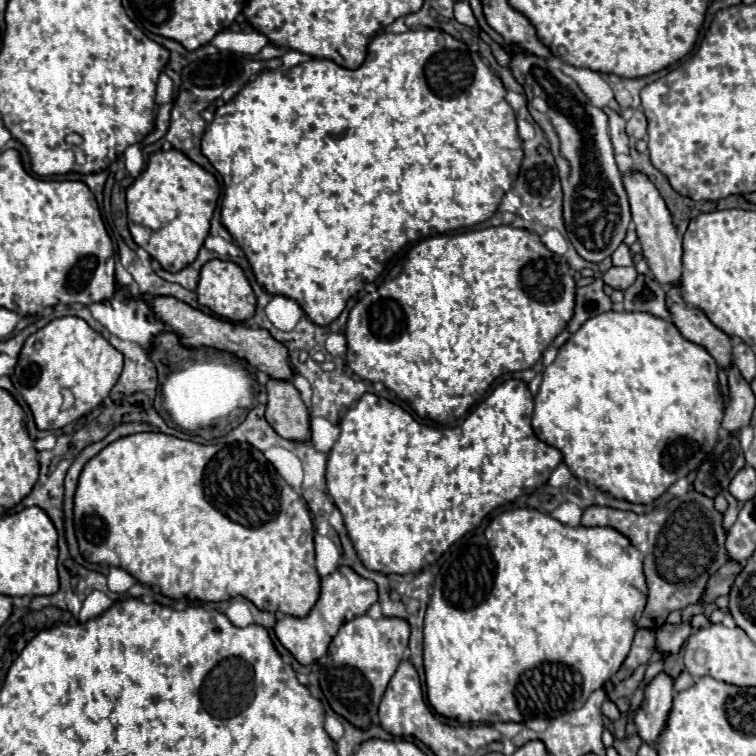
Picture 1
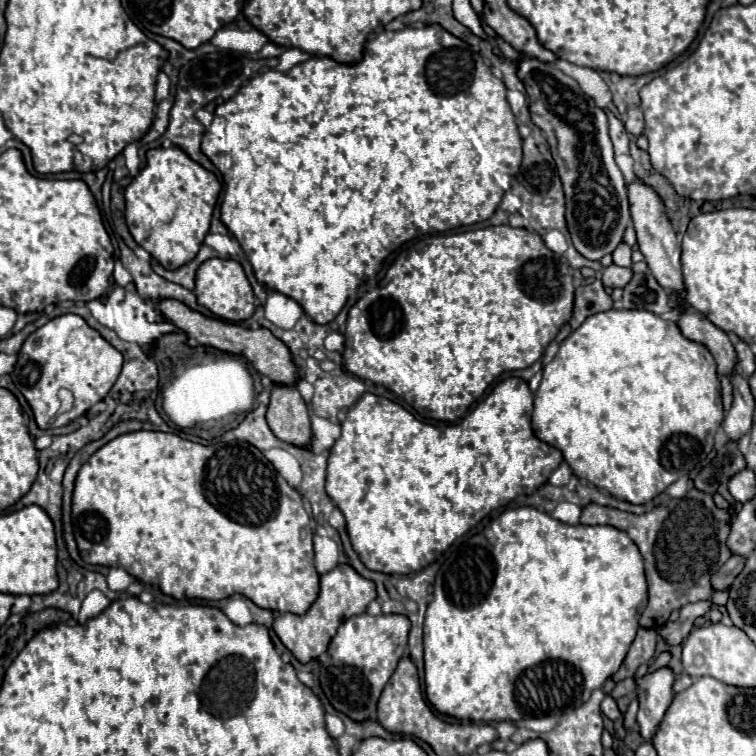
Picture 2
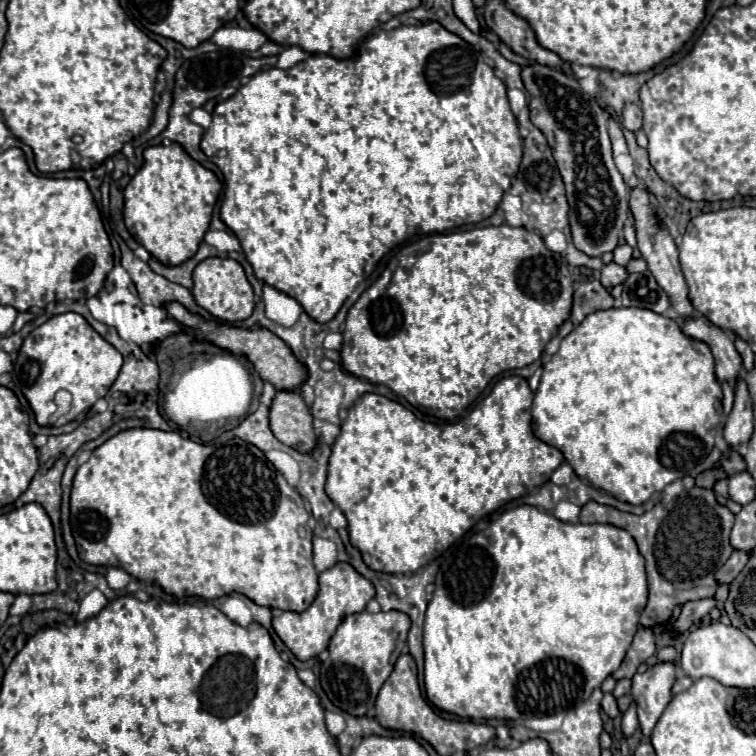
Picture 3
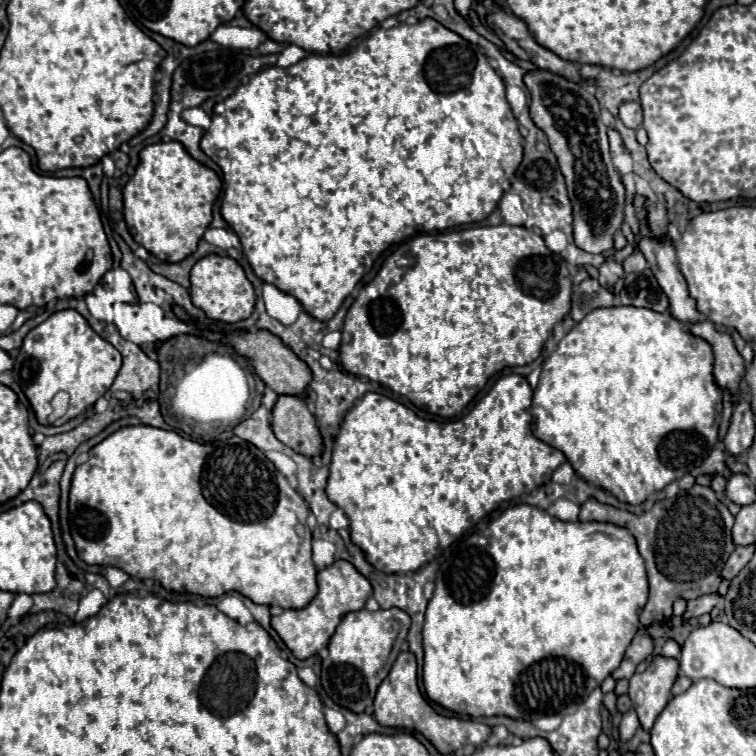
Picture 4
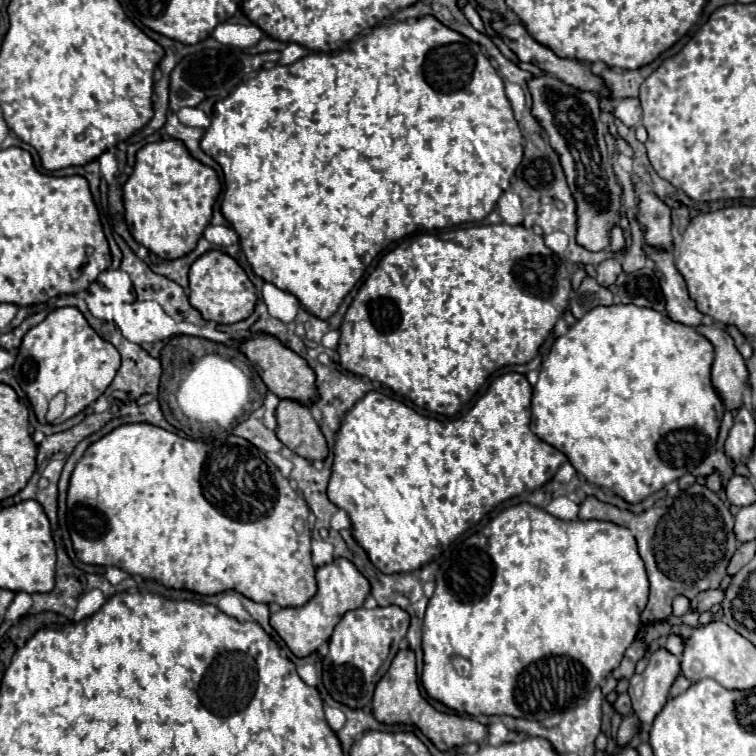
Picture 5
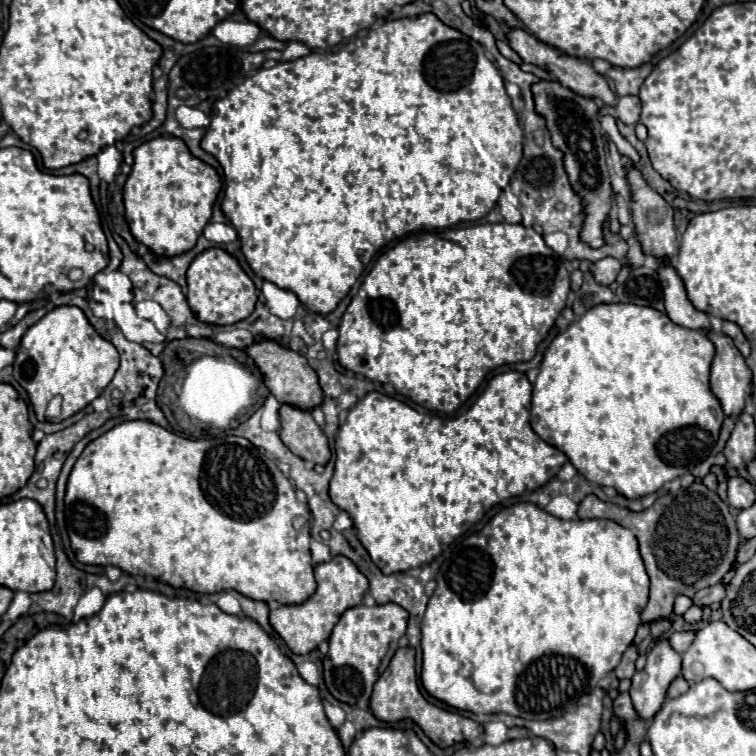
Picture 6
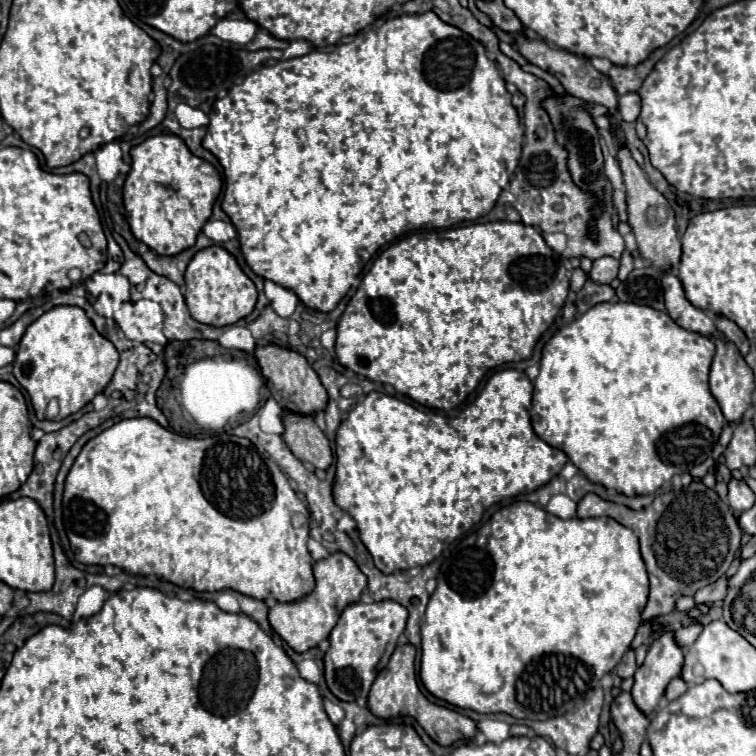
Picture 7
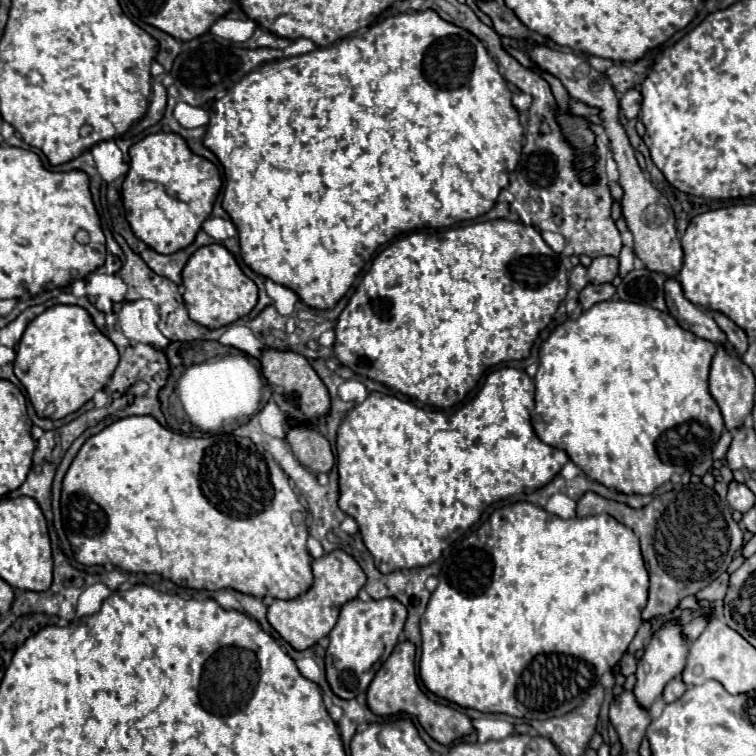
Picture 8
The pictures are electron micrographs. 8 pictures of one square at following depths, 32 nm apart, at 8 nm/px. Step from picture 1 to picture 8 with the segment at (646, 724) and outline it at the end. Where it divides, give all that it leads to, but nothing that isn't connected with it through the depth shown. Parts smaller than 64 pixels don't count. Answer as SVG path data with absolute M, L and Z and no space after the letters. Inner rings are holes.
M668 622L658 632L654 632L654 636L650 638L650 642L644 648L644 658L638 662L638 670L636 670L634 696L636 696L636 702L644 710L648 710L662 696L666 684L672 678L680 676L680 672L684 670L684 664L686 664L686 654L688 654L688 646L686 646L686 640L682 638L676 622Z

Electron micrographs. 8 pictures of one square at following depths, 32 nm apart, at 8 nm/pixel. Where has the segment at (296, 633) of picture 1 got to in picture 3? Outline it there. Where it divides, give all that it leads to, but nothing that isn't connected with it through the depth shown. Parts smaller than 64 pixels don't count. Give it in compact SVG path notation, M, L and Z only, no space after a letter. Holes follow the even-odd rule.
M338 562L336 566L332 566L330 570L320 574L320 592L318 592L316 600L308 606L308 610L304 610L300 614L282 612L280 616L276 616L272 620L272 628L280 636L280 640L290 648L290 652L298 660L306 662L306 660L318 656L322 650L326 650L326 646L328 646L330 638L334 636L336 628L340 626L340 622L350 614L364 612L366 604L374 598L374 594L376 594L376 590L370 580L360 576L350 564Z

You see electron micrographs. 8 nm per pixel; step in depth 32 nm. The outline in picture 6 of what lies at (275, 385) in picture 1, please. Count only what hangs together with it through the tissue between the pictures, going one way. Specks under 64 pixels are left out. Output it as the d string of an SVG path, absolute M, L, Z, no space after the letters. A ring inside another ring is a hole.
M282 404L280 426L280 440L296 456L314 464L326 464L330 460L328 440L308 410L296 408L292 404Z

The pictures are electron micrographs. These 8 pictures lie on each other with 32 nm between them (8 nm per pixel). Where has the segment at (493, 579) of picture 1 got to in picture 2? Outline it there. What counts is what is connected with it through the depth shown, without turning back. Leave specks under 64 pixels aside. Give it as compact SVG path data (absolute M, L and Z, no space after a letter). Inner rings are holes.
M512 508L512 510L504 510L482 534L474 534L474 536L464 536L460 540L456 540L456 544L452 544L452 548L448 548L448 552L442 554L440 558L440 572L436 574L436 582L434 582L434 592L432 592L432 602L428 604L428 610L426 610L426 620L424 620L424 670L426 670L426 698L428 702L440 712L440 714L446 714L446 716L452 716L460 722L502 722L502 720L520 720L522 716L528 714L528 718L540 718L540 716L556 716L556 714L562 714L570 708L578 708L580 704L584 704L584 700L588 700L588 696L600 688L622 664L622 660L626 658L628 654L628 648L636 636L636 630L638 630L638 618L640 618L640 612L646 608L646 600L648 600L648 590L646 590L646 578L644 578L644 560L642 560L642 554L638 552L636 544L628 538L626 532L622 530L616 530L612 526L568 526L568 524L562 524L554 518L550 518L550 514L546 512L540 512L536 508Z

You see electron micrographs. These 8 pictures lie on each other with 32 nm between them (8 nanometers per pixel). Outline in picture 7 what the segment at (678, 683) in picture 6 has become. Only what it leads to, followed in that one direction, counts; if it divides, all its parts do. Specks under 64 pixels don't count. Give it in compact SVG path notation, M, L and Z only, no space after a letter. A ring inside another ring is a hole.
M678 676L678 678L674 678L674 680L668 684L668 688L666 688L666 700L674 700L674 698L682 696L686 690L688 690L688 684Z

